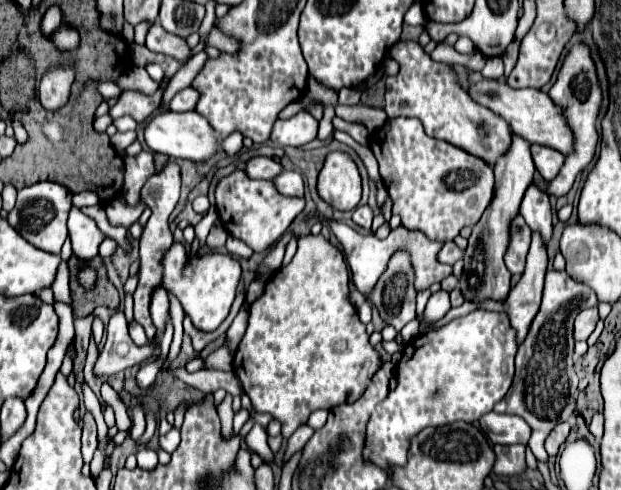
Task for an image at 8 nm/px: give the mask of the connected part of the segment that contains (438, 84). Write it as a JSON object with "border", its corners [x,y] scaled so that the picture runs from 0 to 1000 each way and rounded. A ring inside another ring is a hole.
{"border":[[[643,84],[626,108],[646,133],[643,153],[620,157],[620,231],[626,243],[643,235],[671,239],[678,243],[688,276],[742,300],[746,308],[778,324],[787,341],[794,341],[800,324],[820,308],[820,255],[813,255],[813,247],[807,247],[797,231],[787,231],[787,222],[765,214],[755,190],[736,173],[736,157],[723,133],[700,129],[668,84]]]}

